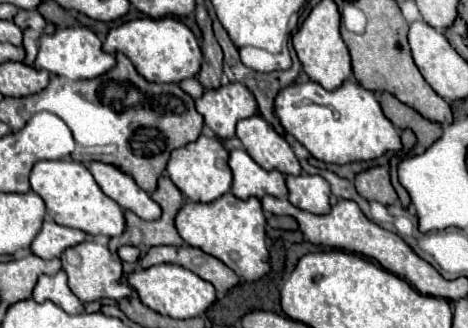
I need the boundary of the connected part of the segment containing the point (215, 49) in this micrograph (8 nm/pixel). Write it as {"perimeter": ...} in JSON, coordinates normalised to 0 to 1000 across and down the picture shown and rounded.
{"perimeter":[[[421,70],[429,91],[429,152],[436,159],[436,192],[421,232],[436,271],[462,271],[472,262],[476,229],[476,159],[457,110],[453,70]]]}

